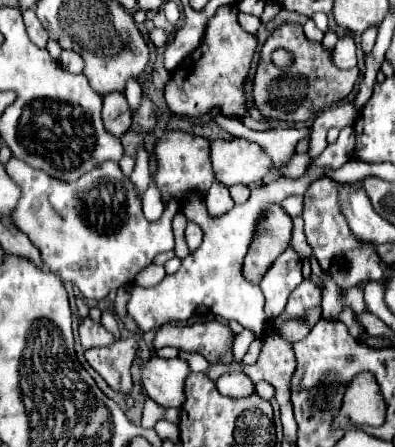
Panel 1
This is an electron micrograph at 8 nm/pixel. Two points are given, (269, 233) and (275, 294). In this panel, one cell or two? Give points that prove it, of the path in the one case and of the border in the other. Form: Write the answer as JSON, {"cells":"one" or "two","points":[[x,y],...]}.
{"cells":"two","points":[[259,285],[267,269],[271,268],[273,261],[290,246]]}

